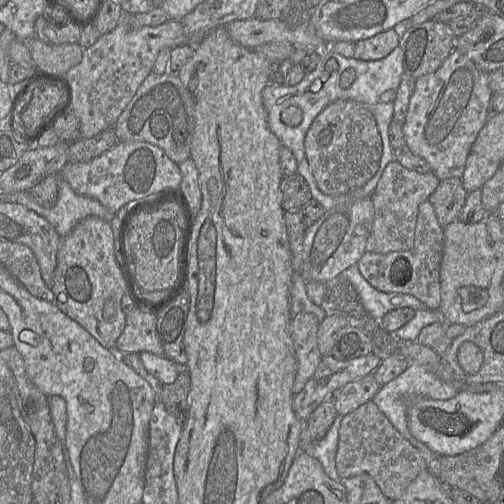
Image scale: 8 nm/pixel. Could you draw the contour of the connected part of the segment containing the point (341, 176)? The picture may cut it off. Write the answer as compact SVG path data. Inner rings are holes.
M337 100L325 107L312 122L304 140L305 158L319 190L326 195L347 195L362 199L361 194L348 194L362 189L379 170L383 152L382 141L372 113L361 103Z

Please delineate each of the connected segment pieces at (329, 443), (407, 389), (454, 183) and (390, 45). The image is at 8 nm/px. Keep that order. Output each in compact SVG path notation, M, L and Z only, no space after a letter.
M338 415L332 424L331 428L327 432L327 434L320 440L314 442L311 446L309 446L307 449L300 449L300 451L305 451L308 453L308 455L316 458L322 465L325 473L332 479L332 480L340 480L340 477L337 473L336 469L336 463L335 463L335 457L337 452L337 446L338 446L338 439L339 439L339 427L341 424L343 416Z
M409 362L404 372L380 388L371 400L378 409L386 416L392 426L405 438L425 460L427 470L441 483L440 456L434 453L424 443L417 440L409 431L407 406L412 399L429 398L433 400L447 400L457 394L457 389L439 379L431 371L417 362Z
M459 178L440 181L437 189L427 201L432 204L442 228L459 219L467 194Z
M395 28L380 32L375 36L354 43L354 58L375 61L389 55L400 43L400 35Z

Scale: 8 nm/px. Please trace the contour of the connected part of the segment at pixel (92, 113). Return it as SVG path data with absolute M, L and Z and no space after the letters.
M124 14L112 31L100 35L93 45L84 49L80 63L70 68L65 74L72 94L70 108L79 121L81 138L92 138L105 129L115 126L120 114L134 97L141 83L152 72L160 50L188 44L187 35L180 21L169 20L158 26L143 26L137 30L131 30L127 24L129 15L132 14Z

